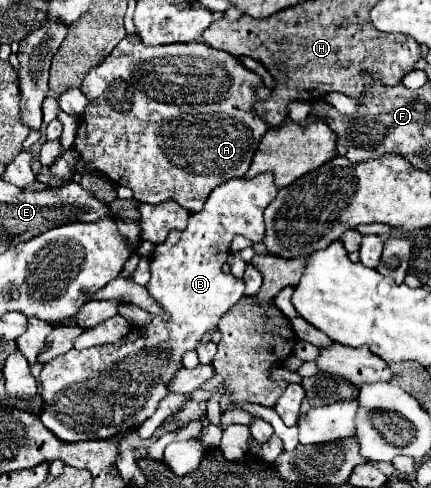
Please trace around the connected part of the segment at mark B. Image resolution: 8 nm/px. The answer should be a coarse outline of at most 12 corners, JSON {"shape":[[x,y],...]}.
{"shape":[[272,173],[216,187],[150,257],[144,339],[70,349],[40,375],[60,441],[154,415],[186,349],[244,295]]}

